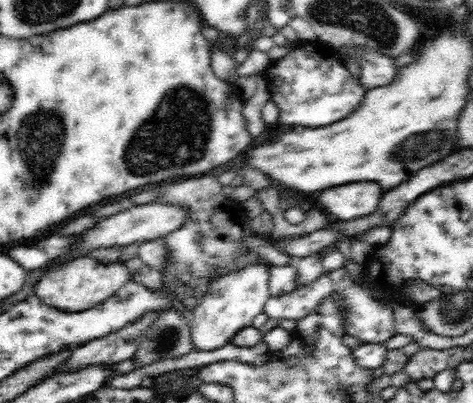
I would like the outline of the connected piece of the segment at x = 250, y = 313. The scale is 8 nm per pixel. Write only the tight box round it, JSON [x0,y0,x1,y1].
[189,258,272,350]

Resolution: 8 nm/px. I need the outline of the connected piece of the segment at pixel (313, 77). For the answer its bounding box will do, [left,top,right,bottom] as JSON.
[260,39,366,128]

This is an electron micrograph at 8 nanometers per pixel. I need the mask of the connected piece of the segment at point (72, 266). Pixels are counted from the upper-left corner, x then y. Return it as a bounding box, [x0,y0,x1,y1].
[34,254,133,312]

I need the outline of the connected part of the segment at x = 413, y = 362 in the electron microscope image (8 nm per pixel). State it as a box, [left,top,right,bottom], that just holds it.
[404,348,455,381]

